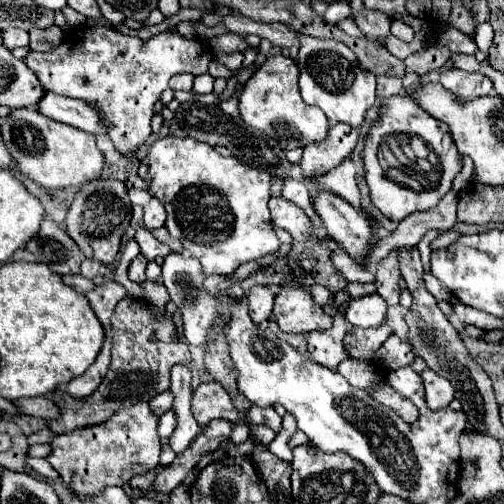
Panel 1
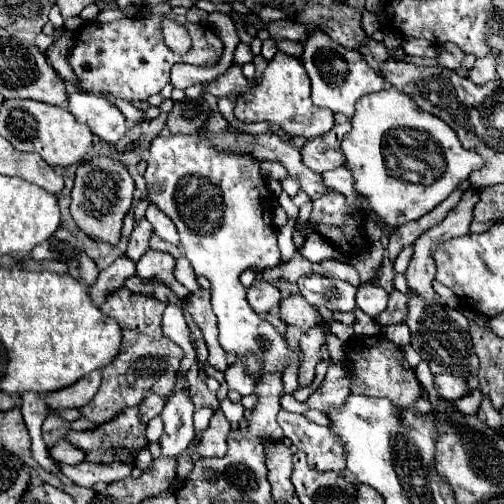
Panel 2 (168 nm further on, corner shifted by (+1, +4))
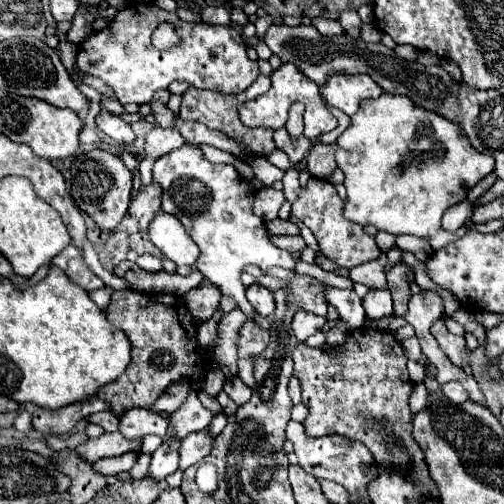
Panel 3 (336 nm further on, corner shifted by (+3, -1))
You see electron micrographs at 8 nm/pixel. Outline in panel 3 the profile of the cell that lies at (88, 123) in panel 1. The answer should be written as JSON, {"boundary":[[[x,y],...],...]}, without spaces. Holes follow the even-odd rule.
{"boundary":[[[102,109],[100,115],[96,117],[96,125],[102,133],[106,133],[108,137],[112,137],[114,141],[118,141],[122,145],[132,145],[136,141],[132,127],[128,123],[124,123],[120,117],[108,113],[106,109]]]}

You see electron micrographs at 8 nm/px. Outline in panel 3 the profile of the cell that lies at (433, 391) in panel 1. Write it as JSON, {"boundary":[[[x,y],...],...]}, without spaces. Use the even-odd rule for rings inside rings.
{"boundary":[[[450,381],[450,383],[442,385],[442,391],[444,391],[444,395],[446,395],[450,401],[454,401],[454,403],[464,403],[464,401],[470,399],[468,393],[466,393],[466,389],[464,389],[458,381]]]}

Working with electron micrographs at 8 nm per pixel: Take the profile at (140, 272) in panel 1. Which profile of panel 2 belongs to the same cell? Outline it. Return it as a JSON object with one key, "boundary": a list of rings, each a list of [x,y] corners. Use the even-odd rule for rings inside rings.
{"boundary":[[[146,218],[136,224],[134,232],[130,234],[130,244],[128,244],[128,250],[126,250],[128,260],[132,260],[134,264],[138,264],[138,260],[140,260],[140,258],[144,256],[144,252],[148,250],[150,234],[152,234],[152,226],[148,224]]]}

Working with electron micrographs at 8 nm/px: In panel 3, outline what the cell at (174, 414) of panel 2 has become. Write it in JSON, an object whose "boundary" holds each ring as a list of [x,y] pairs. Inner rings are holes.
{"boundary":[[[168,439],[152,453],[152,463],[150,463],[148,475],[154,481],[162,483],[170,473],[174,473],[178,469],[178,459],[180,459],[178,447],[180,447],[180,439]]]}

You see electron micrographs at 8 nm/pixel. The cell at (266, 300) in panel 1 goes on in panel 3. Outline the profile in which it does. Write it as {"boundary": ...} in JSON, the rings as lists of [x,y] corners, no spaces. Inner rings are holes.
{"boundary":[[[260,283],[250,285],[250,287],[246,289],[246,297],[248,297],[250,305],[256,309],[256,313],[260,313],[260,315],[266,317],[266,315],[270,315],[270,313],[274,311],[272,293],[270,293],[266,287],[262,287]]]}

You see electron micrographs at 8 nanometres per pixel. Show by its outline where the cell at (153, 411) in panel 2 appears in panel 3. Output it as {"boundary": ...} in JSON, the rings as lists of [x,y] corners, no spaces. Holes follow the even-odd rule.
{"boundary":[[[142,407],[130,409],[120,417],[120,433],[128,439],[144,437],[148,433],[154,433],[166,439],[166,429],[168,429],[168,421],[164,417]]]}

